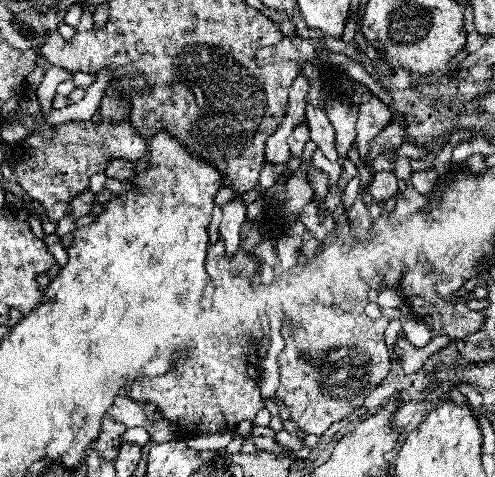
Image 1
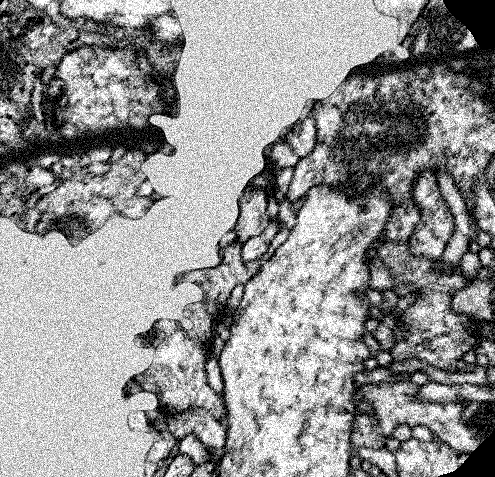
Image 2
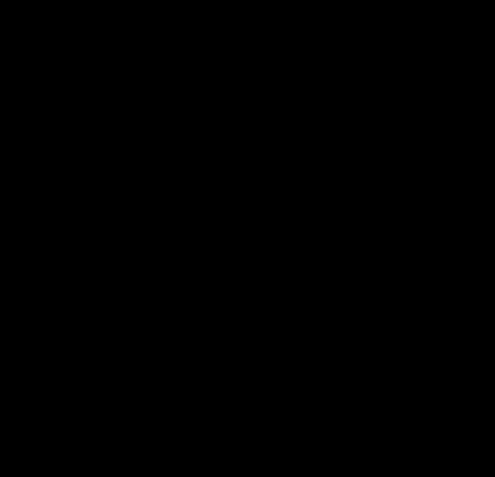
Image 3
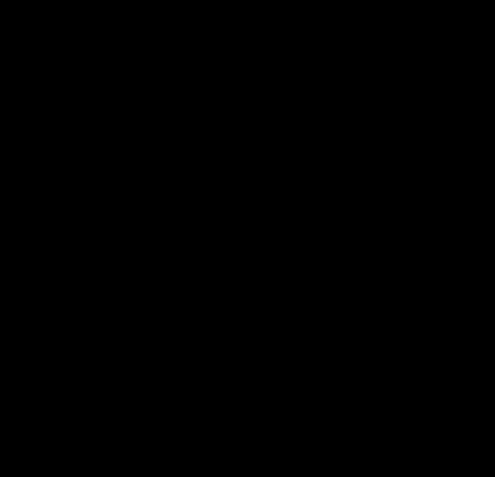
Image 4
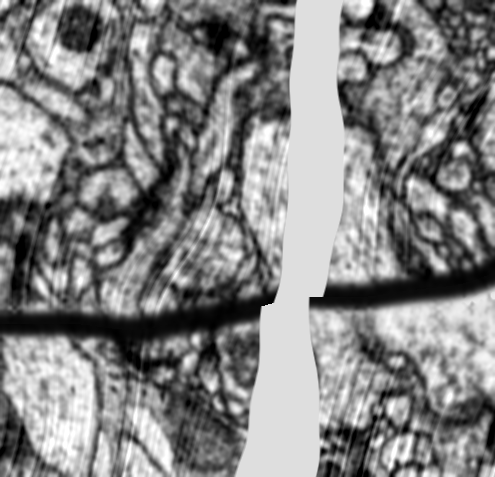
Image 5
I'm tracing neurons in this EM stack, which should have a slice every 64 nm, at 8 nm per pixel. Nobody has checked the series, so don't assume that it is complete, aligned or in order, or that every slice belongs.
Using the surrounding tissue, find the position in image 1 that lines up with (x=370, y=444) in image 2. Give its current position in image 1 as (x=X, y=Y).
(x=7, y=304)

